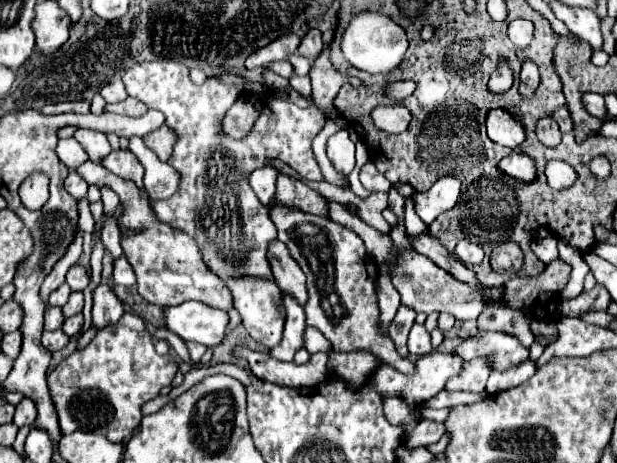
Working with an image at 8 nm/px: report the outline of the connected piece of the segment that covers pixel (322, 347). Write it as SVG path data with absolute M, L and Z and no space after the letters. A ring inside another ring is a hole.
M316 327L306 329L304 341L306 341L306 351L308 353L330 353L332 351L332 343Z

